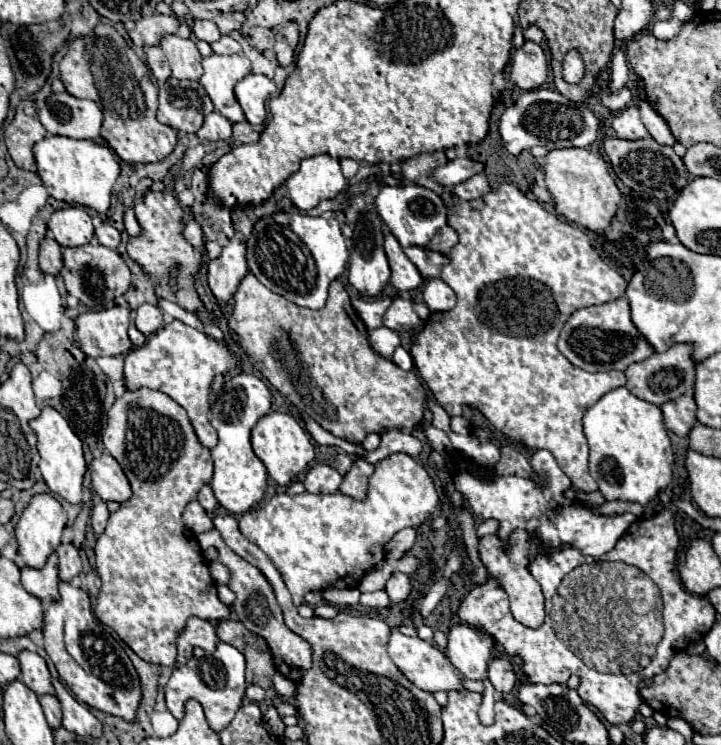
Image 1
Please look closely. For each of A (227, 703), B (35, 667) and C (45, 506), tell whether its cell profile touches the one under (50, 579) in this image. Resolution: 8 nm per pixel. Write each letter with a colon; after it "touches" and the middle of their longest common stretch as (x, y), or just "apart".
A: apart
B: apart
C: touches (42, 564)

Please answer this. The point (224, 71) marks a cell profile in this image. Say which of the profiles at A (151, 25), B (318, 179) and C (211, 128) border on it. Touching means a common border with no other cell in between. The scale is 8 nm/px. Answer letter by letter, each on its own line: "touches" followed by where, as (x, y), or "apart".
A: apart
B: apart
C: touches (224, 116)

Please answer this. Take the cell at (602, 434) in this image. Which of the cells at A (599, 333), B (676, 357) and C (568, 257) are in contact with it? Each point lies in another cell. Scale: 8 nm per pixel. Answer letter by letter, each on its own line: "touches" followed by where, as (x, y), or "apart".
A: apart
B: touches (640, 398)
C: touches (586, 438)

